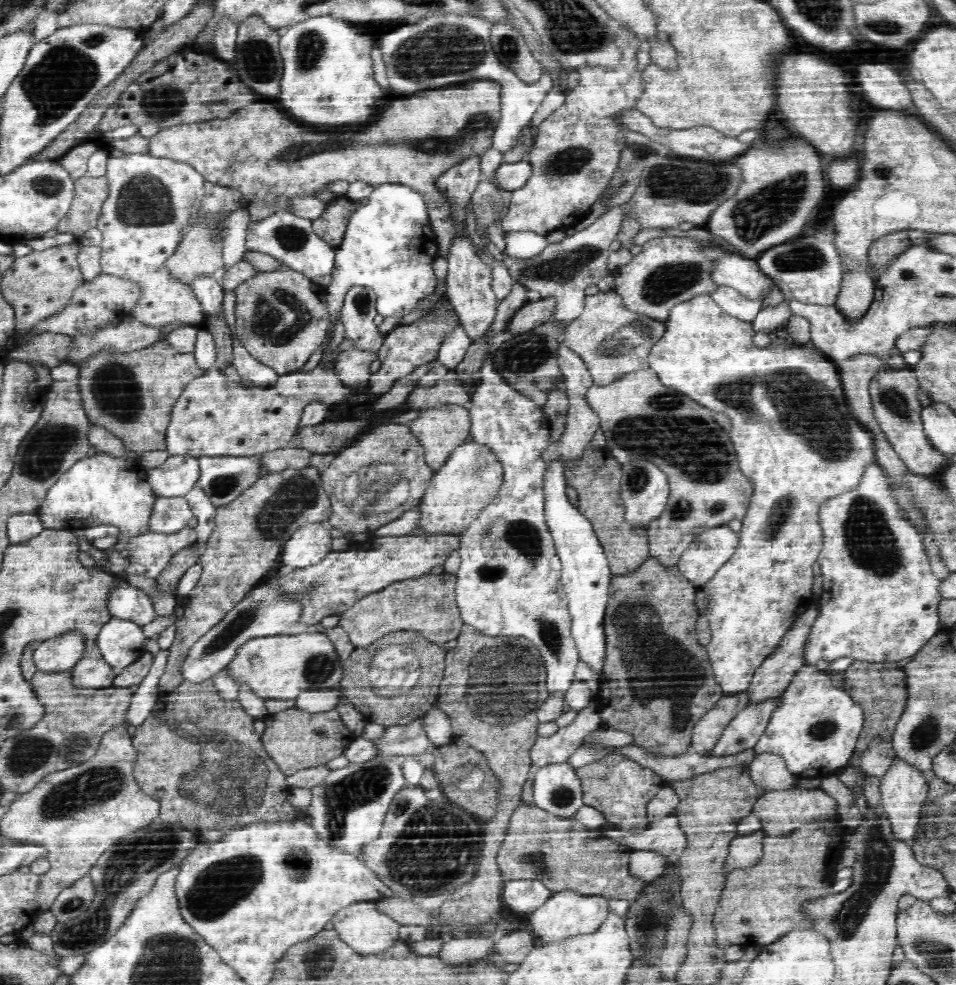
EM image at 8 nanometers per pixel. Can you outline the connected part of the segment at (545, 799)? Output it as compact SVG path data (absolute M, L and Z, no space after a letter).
M554 761L537 768L532 783L533 804L558 818L574 817L585 805L581 779L566 761Z

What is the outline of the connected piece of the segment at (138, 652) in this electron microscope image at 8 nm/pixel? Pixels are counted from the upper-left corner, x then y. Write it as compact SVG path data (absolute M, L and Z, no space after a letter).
M112 617L102 626L97 645L104 660L118 675L147 652L144 649L146 638L142 627L134 621Z

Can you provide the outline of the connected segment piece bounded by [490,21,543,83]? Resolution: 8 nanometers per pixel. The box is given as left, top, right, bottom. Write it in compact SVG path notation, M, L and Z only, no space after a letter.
M494 24L490 34L493 51L509 70L522 82L534 83L542 79L543 68L536 54L532 53L520 31L512 25Z

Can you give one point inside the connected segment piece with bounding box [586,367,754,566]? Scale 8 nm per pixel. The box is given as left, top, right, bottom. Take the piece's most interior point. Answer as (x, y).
(639, 416)

